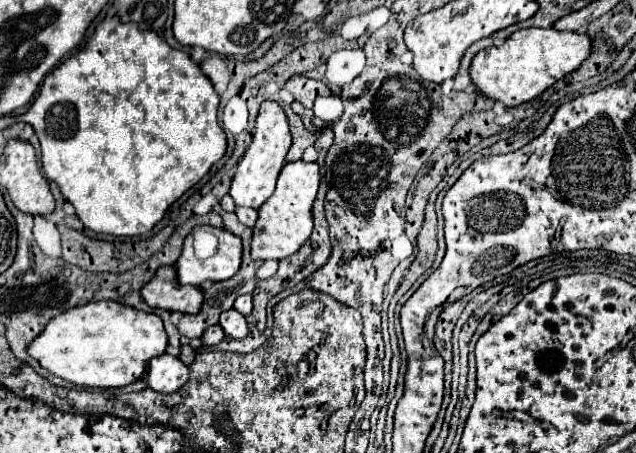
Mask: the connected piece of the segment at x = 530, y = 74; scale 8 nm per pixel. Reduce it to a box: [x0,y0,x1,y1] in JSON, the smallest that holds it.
[470,28,592,108]

